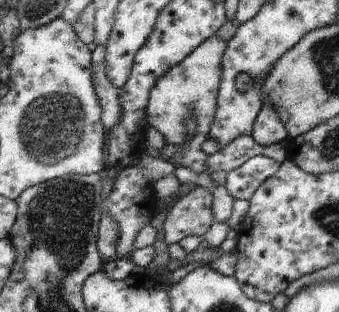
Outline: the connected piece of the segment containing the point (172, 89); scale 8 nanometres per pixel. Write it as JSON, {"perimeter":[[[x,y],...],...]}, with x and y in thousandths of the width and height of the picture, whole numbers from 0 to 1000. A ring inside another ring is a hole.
{"perimeter":[[[628,109],[558,173],[531,205],[510,212],[484,244],[475,244],[445,282],[428,385],[434,404],[454,407],[490,449],[490,462],[543,468],[560,462],[537,503],[510,503],[501,519],[522,532],[534,526],[572,551],[611,551],[611,494],[596,484],[596,458],[617,442],[614,420],[640,349],[640,301],[646,263],[655,256],[655,179],[670,135]],[[569,381],[578,423],[560,436],[552,426],[546,388]]]}

